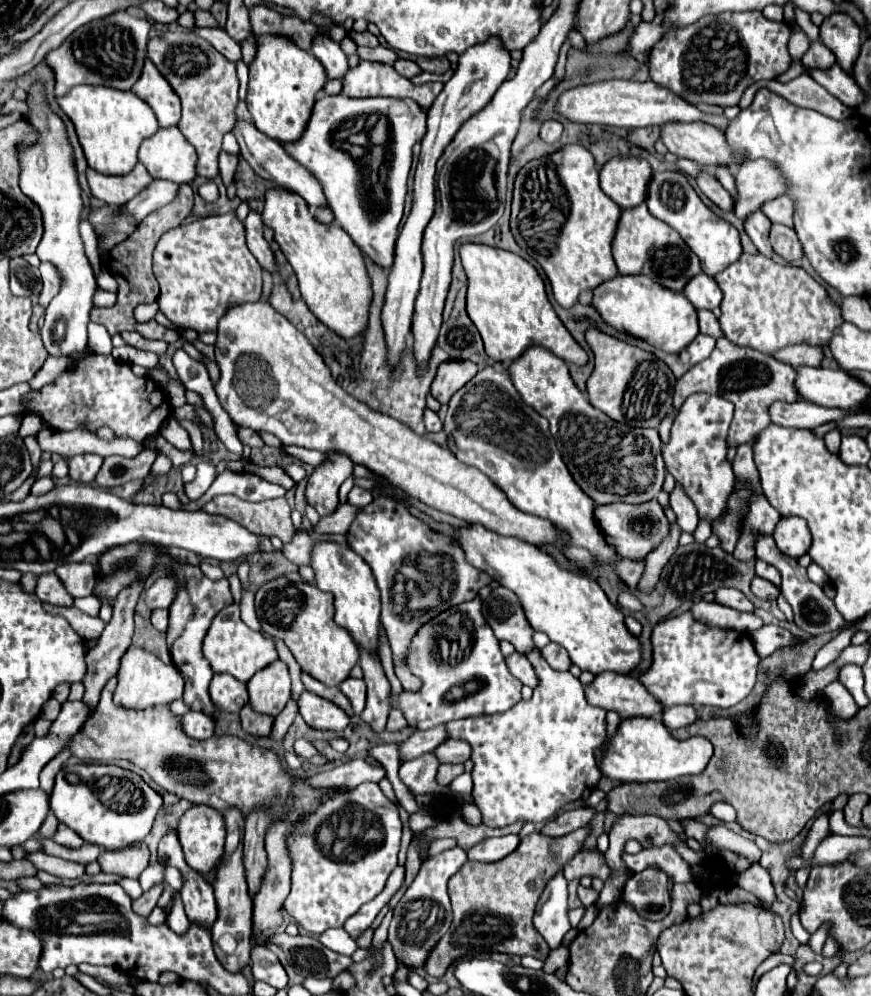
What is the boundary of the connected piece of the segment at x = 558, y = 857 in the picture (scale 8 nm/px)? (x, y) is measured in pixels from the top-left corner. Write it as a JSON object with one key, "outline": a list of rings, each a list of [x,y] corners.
{"outline":[[[589,826],[573,830],[567,836],[559,838],[551,838],[541,832],[531,832],[521,838],[517,850],[505,860],[491,864],[463,864],[461,870],[449,880],[453,926],[449,934],[445,934],[445,938],[441,938],[441,942],[435,946],[433,954],[429,954],[425,972],[429,976],[441,978],[455,960],[487,952],[505,952],[545,960],[551,948],[533,928],[535,906],[549,878],[559,874],[565,864],[583,848],[583,842],[589,832]]]}

